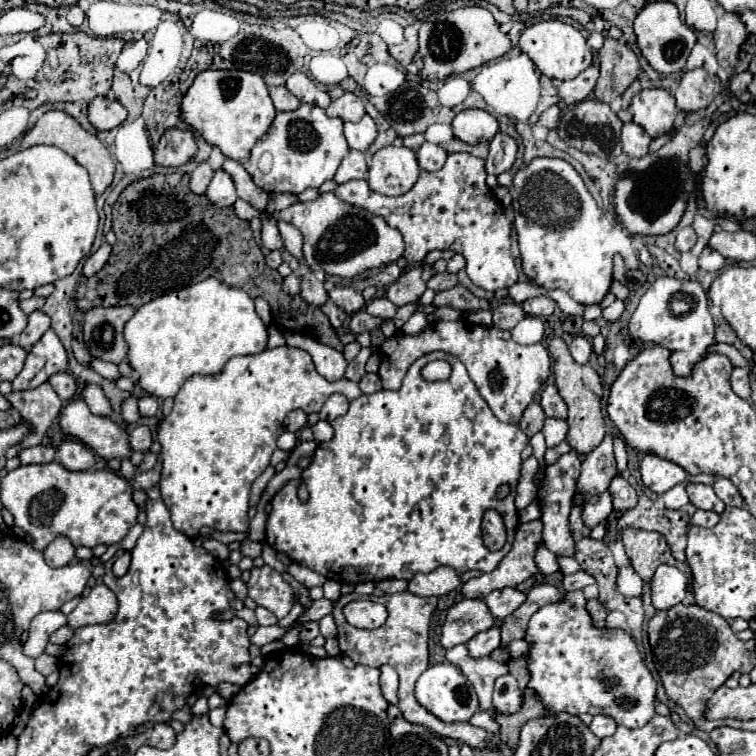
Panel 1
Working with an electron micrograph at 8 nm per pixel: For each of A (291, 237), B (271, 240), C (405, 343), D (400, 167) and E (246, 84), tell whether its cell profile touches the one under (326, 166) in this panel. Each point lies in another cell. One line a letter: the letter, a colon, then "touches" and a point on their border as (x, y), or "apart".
A: apart
B: apart
C: apart
D: apart
E: touches (259, 138)

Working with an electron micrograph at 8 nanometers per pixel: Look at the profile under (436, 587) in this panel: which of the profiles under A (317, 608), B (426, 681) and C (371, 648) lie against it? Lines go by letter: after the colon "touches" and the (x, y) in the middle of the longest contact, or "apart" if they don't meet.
A: apart
B: apart
C: touches (423, 595)

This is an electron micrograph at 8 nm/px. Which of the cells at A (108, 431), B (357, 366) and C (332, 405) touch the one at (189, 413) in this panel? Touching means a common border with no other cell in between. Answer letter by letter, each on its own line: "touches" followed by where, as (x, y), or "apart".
A: apart
B: touches (350, 379)
C: touches (331, 395)

